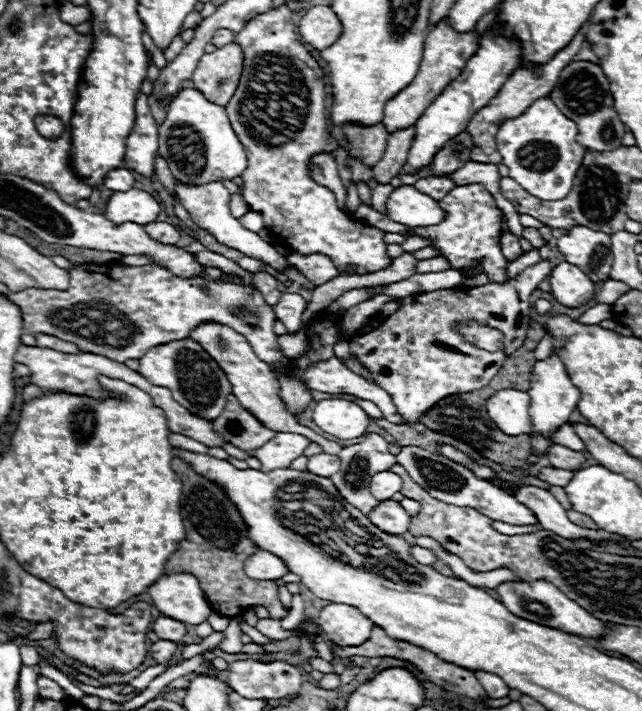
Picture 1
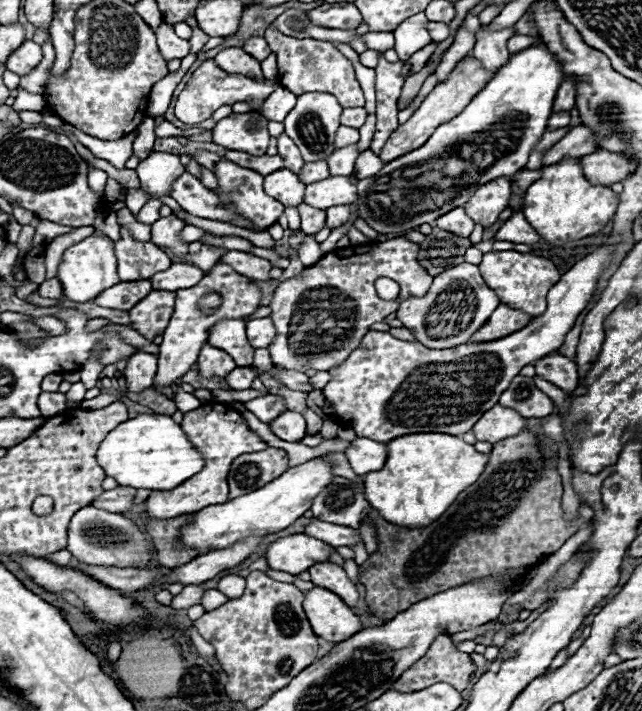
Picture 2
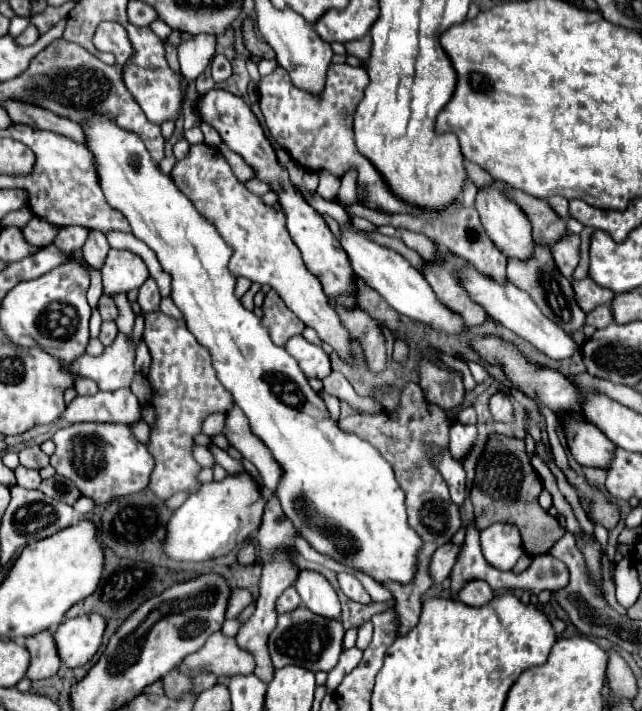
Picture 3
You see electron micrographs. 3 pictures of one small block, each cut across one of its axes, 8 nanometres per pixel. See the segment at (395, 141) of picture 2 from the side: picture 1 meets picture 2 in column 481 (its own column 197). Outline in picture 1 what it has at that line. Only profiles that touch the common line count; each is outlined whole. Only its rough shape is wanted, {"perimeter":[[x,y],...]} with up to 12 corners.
{"perimeter":[[238,44],[204,54],[192,86],[226,106],[240,72]]}

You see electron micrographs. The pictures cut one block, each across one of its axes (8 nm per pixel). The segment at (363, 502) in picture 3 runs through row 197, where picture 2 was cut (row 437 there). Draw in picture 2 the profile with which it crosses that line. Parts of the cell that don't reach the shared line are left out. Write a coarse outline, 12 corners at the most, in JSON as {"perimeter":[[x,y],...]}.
{"perimeter":[[118,424],[98,446],[106,476],[172,490],[202,470],[180,424]]}

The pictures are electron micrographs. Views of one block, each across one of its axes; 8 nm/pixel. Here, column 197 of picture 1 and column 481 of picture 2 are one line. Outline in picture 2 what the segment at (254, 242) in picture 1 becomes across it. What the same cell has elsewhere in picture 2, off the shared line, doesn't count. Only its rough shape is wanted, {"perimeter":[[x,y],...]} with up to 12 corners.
{"perimeter":[[510,180],[482,184],[464,204],[466,214],[492,226],[508,206]]}

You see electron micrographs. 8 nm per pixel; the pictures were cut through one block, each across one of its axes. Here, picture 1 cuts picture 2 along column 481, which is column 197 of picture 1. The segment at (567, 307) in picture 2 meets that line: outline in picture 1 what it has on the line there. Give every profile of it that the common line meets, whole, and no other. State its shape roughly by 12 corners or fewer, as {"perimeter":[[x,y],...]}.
{"perimeter":[[190,338],[150,348],[138,372],[216,420],[232,392]]}

